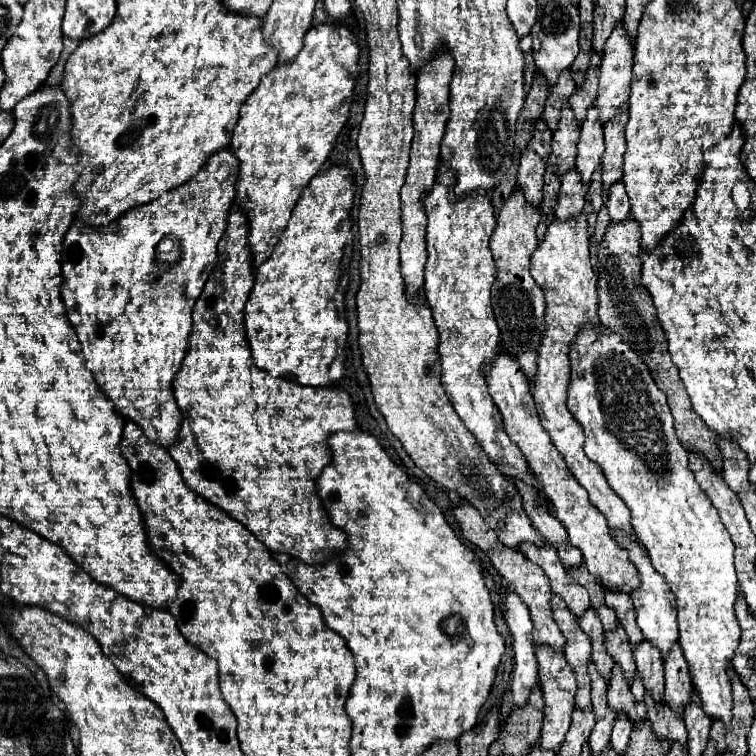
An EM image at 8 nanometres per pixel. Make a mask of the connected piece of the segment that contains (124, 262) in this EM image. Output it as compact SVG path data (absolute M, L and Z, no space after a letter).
M228 150L216 152L208 160L208 164L194 178L190 178L188 182L178 188L174 188L172 192L162 194L154 202L148 202L148 204L136 208L136 214L124 214L114 224L110 224L106 228L100 228L100 230L98 228L90 228L86 224L76 224L74 222L70 226L66 238L64 238L64 250L62 250L62 278L64 278L64 282L62 282L62 300L66 304L68 320L74 326L76 336L80 340L80 346L82 346L82 352L84 352L84 360L86 360L86 368L92 372L98 388L114 404L116 414L122 416L124 420L130 420L130 422L138 424L138 428L142 428L144 436L152 444L162 446L162 448L170 448L170 446L180 442L178 440L178 432L180 432L180 426L182 426L182 412L180 412L180 408L176 404L176 398L174 398L172 380L180 370L180 362L182 362L186 346L188 346L188 334L192 330L194 302L200 296L200 292L204 288L204 282L206 282L208 274L212 272L212 268L216 264L216 258L218 258L216 246L218 246L218 240L222 238L222 230L226 230L226 220L228 220L230 208L232 208L232 202L234 202L234 180L236 178L238 178L238 160L234 160L234 156L230 156Z

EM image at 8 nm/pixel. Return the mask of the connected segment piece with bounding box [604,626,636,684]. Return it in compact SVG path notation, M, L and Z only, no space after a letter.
M620 626L614 632L608 632L604 636L604 646L606 646L606 652L614 658L614 662L622 668L626 682L632 684L636 674L636 664L630 652L630 644L626 644L626 632L622 632Z

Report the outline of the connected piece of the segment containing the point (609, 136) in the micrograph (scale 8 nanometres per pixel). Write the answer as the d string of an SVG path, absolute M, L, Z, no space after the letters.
M628 110L620 112L610 124L604 124L604 138L606 138L606 150L602 154L602 184L604 184L604 196L622 178L622 156L626 150L624 142L624 126L628 122Z

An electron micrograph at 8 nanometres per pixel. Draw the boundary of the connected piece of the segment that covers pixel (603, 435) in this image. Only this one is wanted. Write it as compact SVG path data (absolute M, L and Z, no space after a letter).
M586 324L582 328L582 334L578 336L578 340L570 346L570 362L572 362L572 382L570 382L570 388L568 388L568 410L574 414L574 418L580 422L580 426L584 428L584 434L586 434L586 444L584 444L584 452L586 456L596 462L608 484L612 486L612 490L626 502L626 506L630 508L632 512L632 524L634 524L634 530L636 530L636 538L638 542L646 548L646 552L650 554L650 560L654 564L654 568L666 578L666 584L670 586L670 590L674 592L676 596L676 608L678 608L678 628L680 628L680 638L678 638L678 644L684 652L684 658L688 662L688 670L690 670L690 678L692 678L692 686L694 690L698 692L700 700L702 700L702 710L712 718L712 720L720 720L724 722L726 730L730 730L730 724L732 724L732 686L730 686L730 676L728 676L728 668L732 664L732 656L736 654L738 650L738 640L740 640L740 624L734 616L734 602L736 602L736 596L738 596L738 578L736 578L736 568L734 568L734 542L730 538L730 534L726 532L724 524L720 522L720 516L716 512L716 508L710 504L708 496L702 492L702 488L698 486L696 478L694 478L694 472L688 468L688 452L682 448L682 444L678 442L676 438L676 430L674 430L674 420L672 420L672 412L668 408L668 402L666 402L666 394L658 390L658 386L654 384L646 364L642 364L642 360L638 360L636 352L626 346L618 334L612 334L608 332L604 326L600 328L594 328L592 324Z

